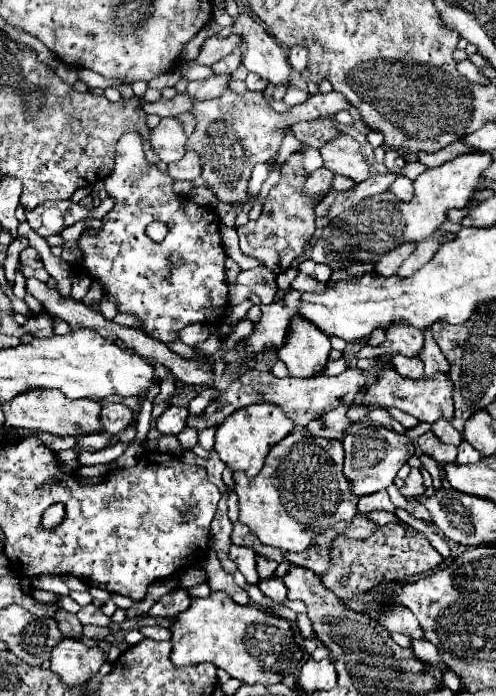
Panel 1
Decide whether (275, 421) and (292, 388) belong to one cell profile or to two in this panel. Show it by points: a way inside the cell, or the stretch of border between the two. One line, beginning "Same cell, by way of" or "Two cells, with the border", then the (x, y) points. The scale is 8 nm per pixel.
Two cells, with the border (237, 412), (253, 404), (277, 405), (277, 408), (280, 408), (281, 412), (284, 412), (284, 415), (289, 417), (289, 420), (292, 420), (297, 428)

